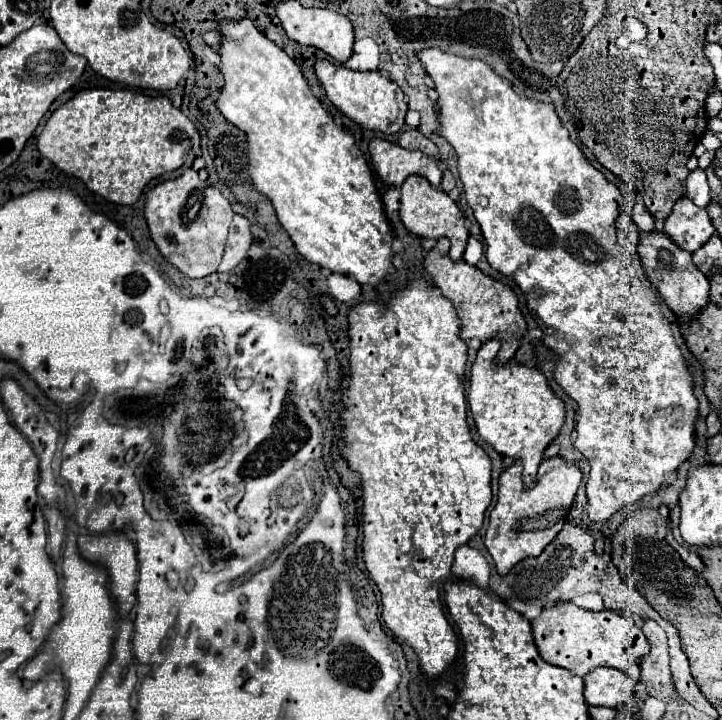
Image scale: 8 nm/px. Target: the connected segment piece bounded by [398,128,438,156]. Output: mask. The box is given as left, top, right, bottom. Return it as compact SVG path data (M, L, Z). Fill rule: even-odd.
M410 128L406 132L402 132L398 144L402 148L408 148L408 150L422 150L424 154L428 156L438 156L438 148L432 140L428 140L418 128Z

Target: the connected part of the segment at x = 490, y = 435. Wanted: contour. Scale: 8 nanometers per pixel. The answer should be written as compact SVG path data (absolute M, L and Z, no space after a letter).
M492 338L478 350L470 374L468 404L482 440L492 444L502 456L520 458L524 462L522 480L530 484L536 476L538 464L544 458L546 446L558 436L564 424L566 408L564 402L548 386L546 376L544 372L540 372L540 368L524 366L514 360L496 364L494 358L498 346L498 338Z

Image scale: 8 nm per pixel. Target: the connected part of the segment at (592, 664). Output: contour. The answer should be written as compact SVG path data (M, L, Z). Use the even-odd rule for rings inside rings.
M558 602L552 608L544 608L530 624L540 656L548 664L562 666L576 676L584 676L598 666L610 666L622 670L638 682L640 658L650 652L650 644L640 626L636 626L630 616L620 616L612 610L592 612L578 608L574 602Z

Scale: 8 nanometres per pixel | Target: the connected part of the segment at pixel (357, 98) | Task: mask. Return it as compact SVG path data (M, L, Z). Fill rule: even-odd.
M318 60L314 64L314 72L322 82L326 96L330 102L340 108L350 120L358 122L366 130L378 130L384 134L396 134L404 126L406 102L400 86L388 78L384 78L378 70L374 72L356 72L346 68L344 64L336 64L330 60Z

